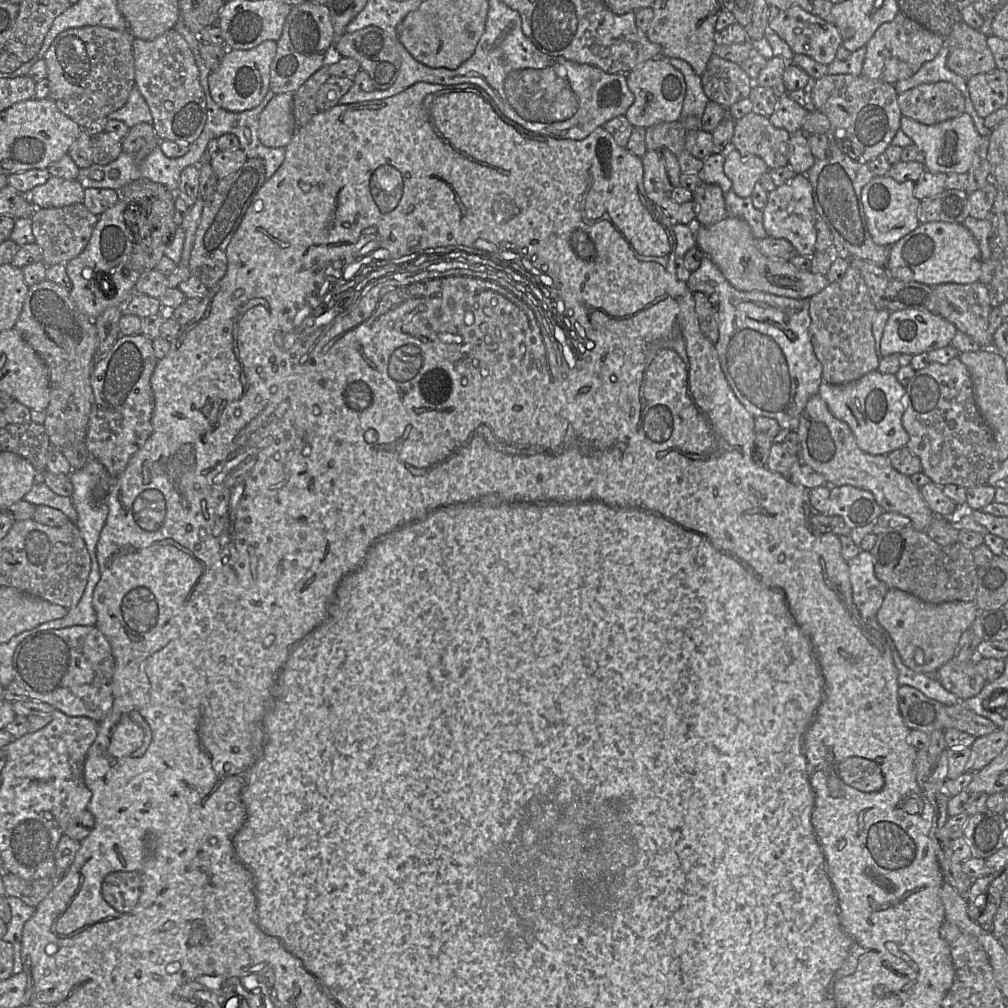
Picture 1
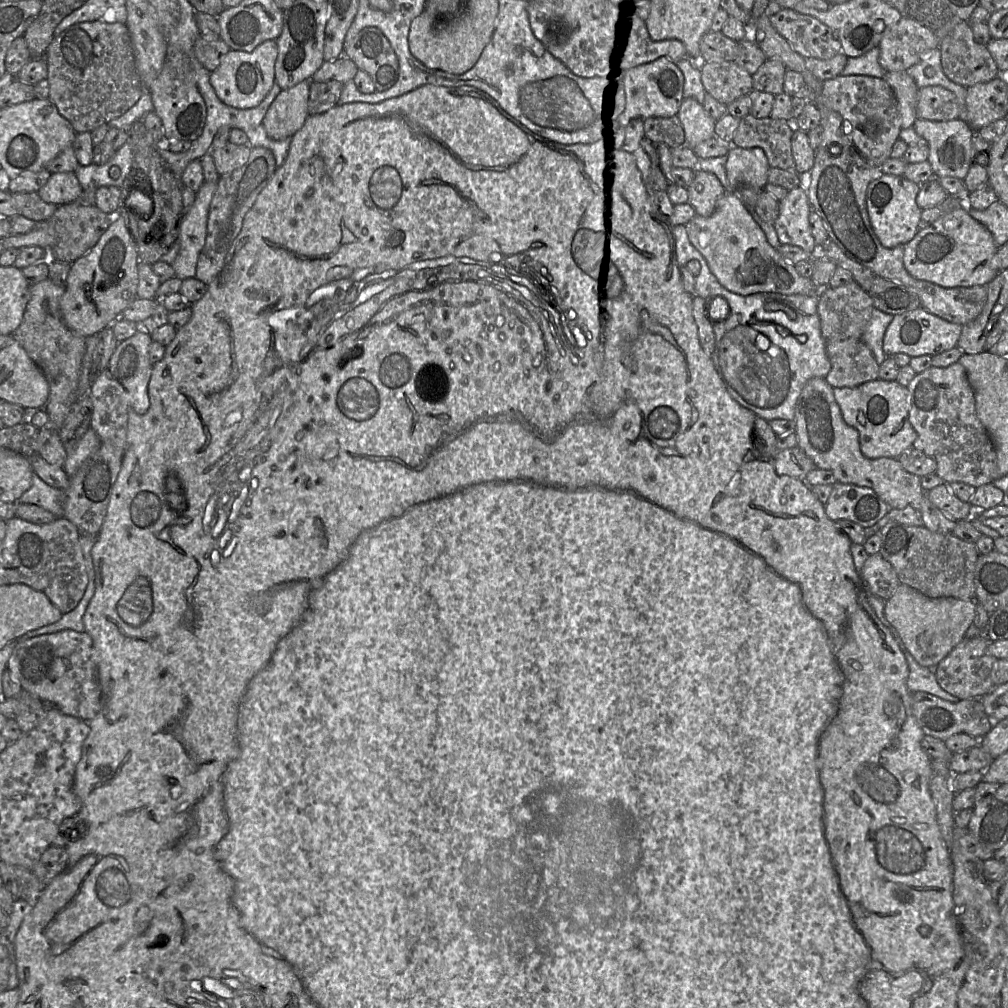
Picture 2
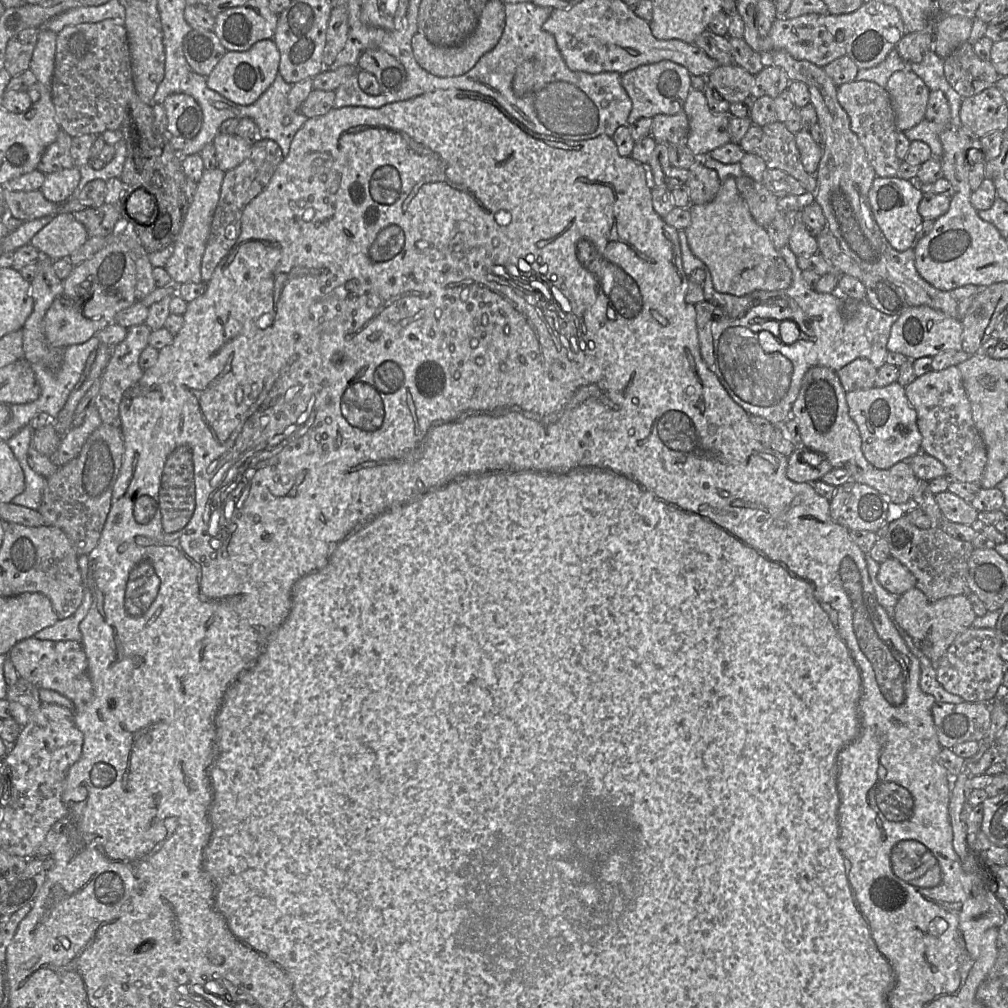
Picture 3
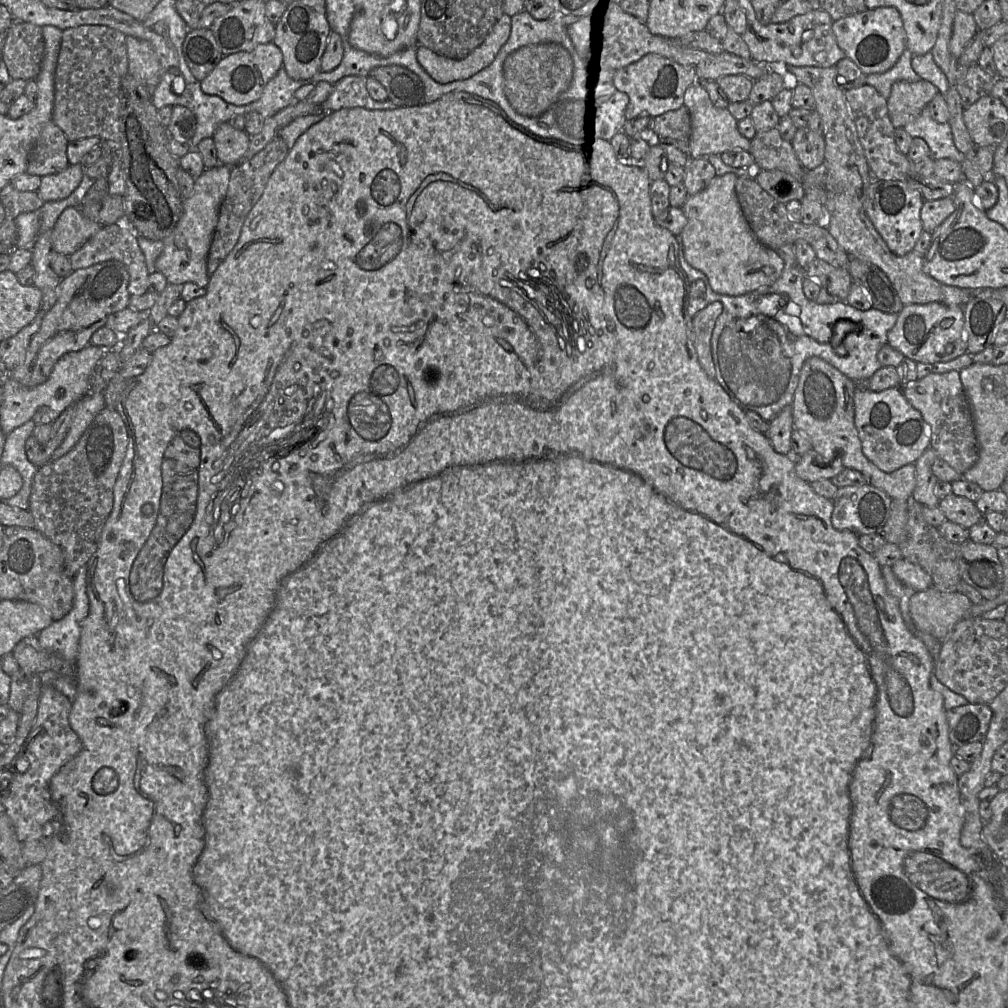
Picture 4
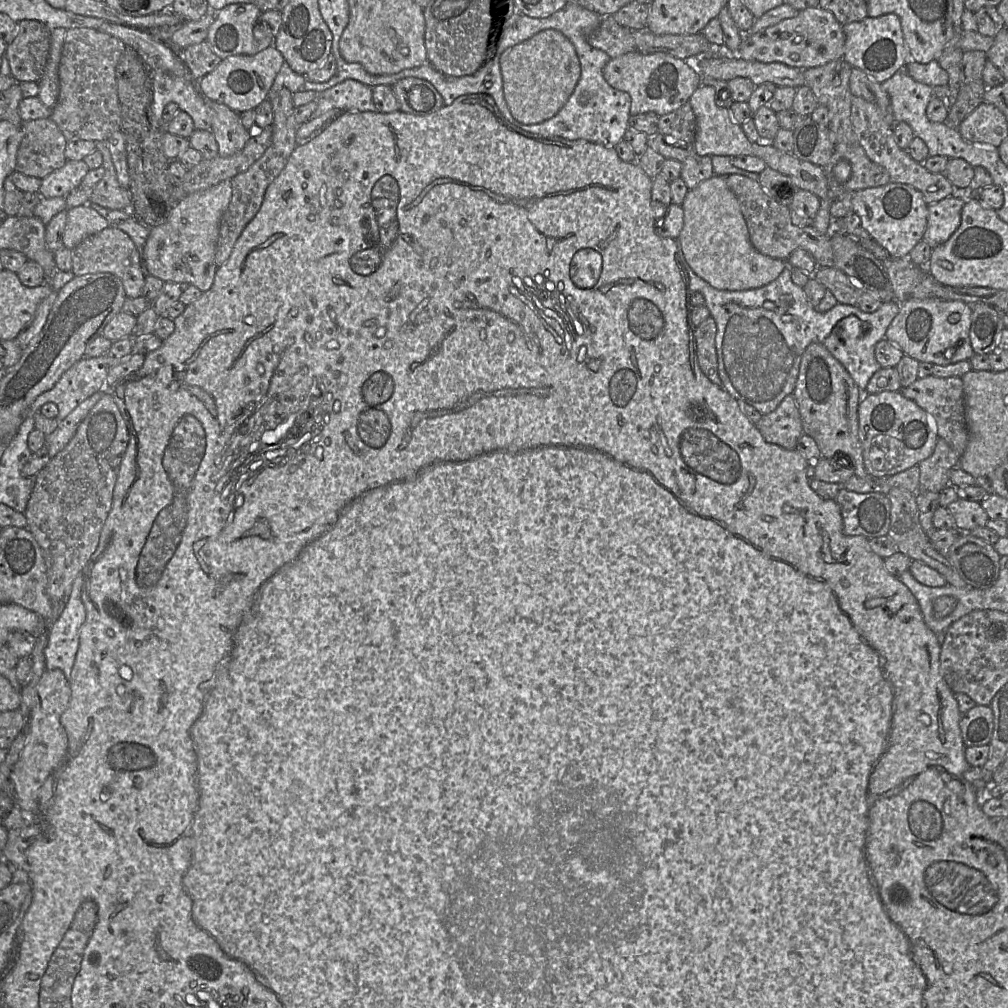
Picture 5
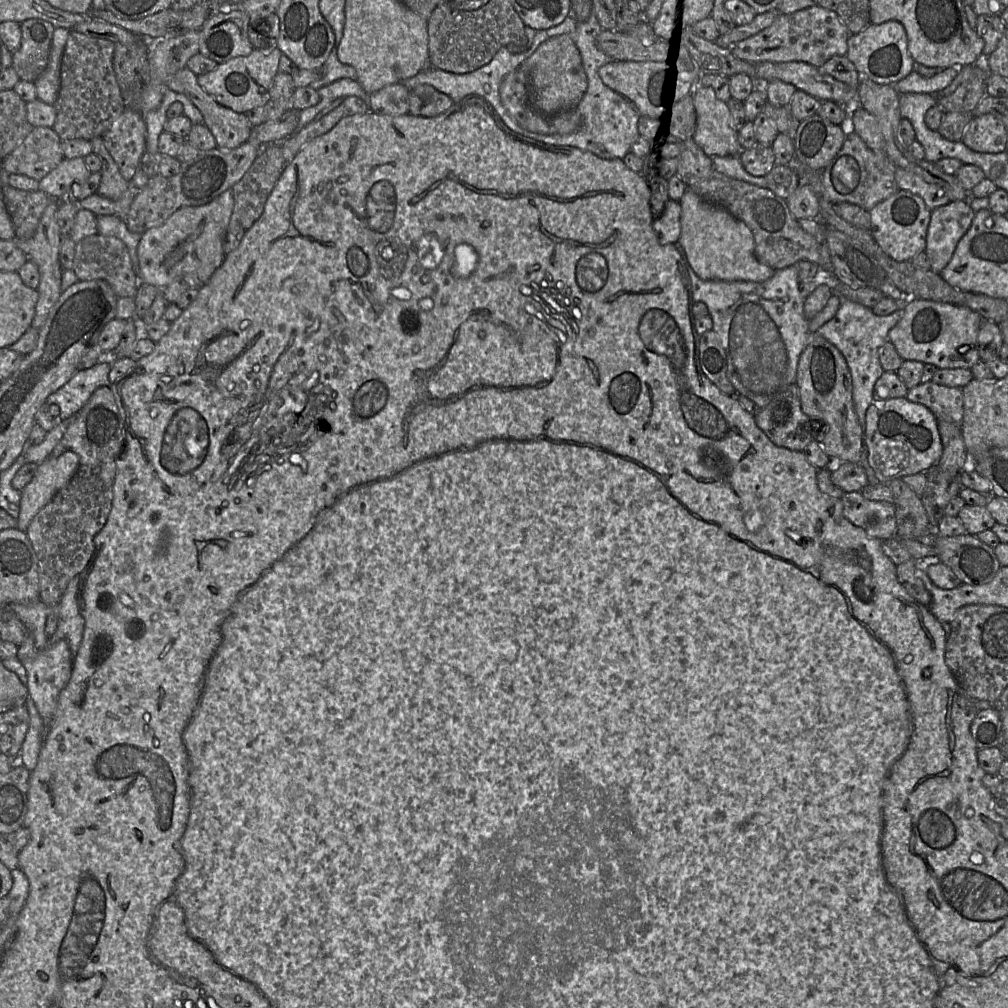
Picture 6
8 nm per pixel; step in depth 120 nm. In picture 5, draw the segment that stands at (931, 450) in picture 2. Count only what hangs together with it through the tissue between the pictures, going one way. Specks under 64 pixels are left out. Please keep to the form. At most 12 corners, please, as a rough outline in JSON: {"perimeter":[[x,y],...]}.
{"perimeter":[[931,374],[901,393],[961,457],[968,443],[962,379]]}

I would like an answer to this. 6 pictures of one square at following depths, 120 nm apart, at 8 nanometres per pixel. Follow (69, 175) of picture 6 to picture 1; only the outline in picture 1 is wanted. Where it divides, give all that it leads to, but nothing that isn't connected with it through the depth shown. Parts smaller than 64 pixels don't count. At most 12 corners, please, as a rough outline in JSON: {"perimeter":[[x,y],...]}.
{"perimeter":[[50,176],[27,196],[36,208],[82,203],[77,179]]}

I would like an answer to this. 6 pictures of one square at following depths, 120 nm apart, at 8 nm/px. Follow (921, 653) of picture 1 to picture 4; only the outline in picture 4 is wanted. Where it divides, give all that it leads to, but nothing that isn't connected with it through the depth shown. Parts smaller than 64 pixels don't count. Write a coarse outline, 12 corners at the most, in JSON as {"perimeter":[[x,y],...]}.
{"perimeter":[[916,592],[916,628],[943,642],[972,606],[962,593]]}

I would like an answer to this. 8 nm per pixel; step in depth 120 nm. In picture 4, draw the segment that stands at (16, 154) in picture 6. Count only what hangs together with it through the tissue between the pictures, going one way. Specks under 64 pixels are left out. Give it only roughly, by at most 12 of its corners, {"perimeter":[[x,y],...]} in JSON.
{"perimeter":[[47,122],[26,173],[44,177],[70,165],[63,131]]}

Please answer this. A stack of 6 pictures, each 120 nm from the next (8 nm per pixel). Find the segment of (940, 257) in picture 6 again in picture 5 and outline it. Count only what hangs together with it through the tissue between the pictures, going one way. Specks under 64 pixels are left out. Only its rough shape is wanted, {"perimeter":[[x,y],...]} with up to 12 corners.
{"perimeter":[[965,202],[928,205],[923,240],[935,248],[958,229]]}

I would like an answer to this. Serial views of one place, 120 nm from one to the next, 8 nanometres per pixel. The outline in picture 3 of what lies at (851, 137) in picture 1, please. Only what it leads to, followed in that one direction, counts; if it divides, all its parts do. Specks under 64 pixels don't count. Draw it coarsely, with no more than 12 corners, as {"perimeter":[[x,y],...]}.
{"perimeter":[[837,87],[851,130],[878,177],[897,177],[897,135],[886,88]]}

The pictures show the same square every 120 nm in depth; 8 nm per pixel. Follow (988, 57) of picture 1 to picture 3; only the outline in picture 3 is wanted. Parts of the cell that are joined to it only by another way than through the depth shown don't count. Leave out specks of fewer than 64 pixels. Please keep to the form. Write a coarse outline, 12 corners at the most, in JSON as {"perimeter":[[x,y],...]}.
{"perimeter":[[968,41],[944,59],[944,74],[962,98],[1000,77]]}

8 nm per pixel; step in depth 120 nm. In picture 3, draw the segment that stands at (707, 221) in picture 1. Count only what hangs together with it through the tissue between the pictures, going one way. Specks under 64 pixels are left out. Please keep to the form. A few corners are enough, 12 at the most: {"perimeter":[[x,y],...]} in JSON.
{"perimeter":[[698,161],[686,182],[690,204],[711,202],[721,183]]}

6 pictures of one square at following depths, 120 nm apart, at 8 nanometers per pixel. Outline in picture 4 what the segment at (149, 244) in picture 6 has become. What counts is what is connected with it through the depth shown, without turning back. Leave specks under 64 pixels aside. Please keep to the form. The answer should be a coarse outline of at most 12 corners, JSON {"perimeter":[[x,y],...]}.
{"perimeter":[[231,167],[195,178],[155,268],[207,287],[208,252]]}

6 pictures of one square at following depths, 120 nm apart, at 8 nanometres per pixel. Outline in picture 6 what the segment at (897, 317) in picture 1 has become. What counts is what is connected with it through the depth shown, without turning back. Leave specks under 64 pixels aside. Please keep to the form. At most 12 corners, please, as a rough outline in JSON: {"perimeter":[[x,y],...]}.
{"perimeter":[[913,299],[888,332],[903,360],[971,369],[984,318]]}

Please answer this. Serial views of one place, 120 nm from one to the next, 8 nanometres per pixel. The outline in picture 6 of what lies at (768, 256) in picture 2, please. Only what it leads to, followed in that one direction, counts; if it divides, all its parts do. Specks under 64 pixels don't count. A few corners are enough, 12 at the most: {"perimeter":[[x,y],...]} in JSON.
{"perimeter":[[687,189],[679,243],[705,281],[763,282],[750,228]]}

